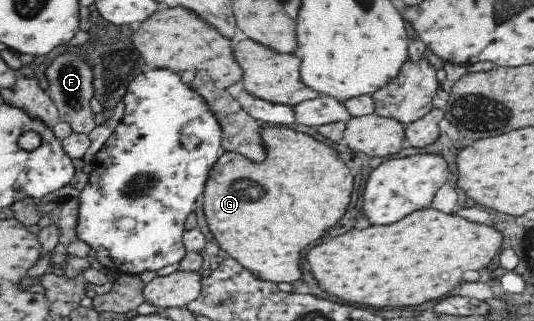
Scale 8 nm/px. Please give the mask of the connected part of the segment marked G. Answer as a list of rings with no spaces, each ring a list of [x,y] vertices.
[[[291,127],[264,128],[260,136],[266,148],[266,161],[254,165],[242,154],[225,151],[218,157],[206,179],[202,208],[214,241],[228,257],[236,259],[257,279],[290,283],[301,279],[302,251],[340,221],[348,209],[350,195],[356,191],[356,185],[341,155],[312,136]]]

